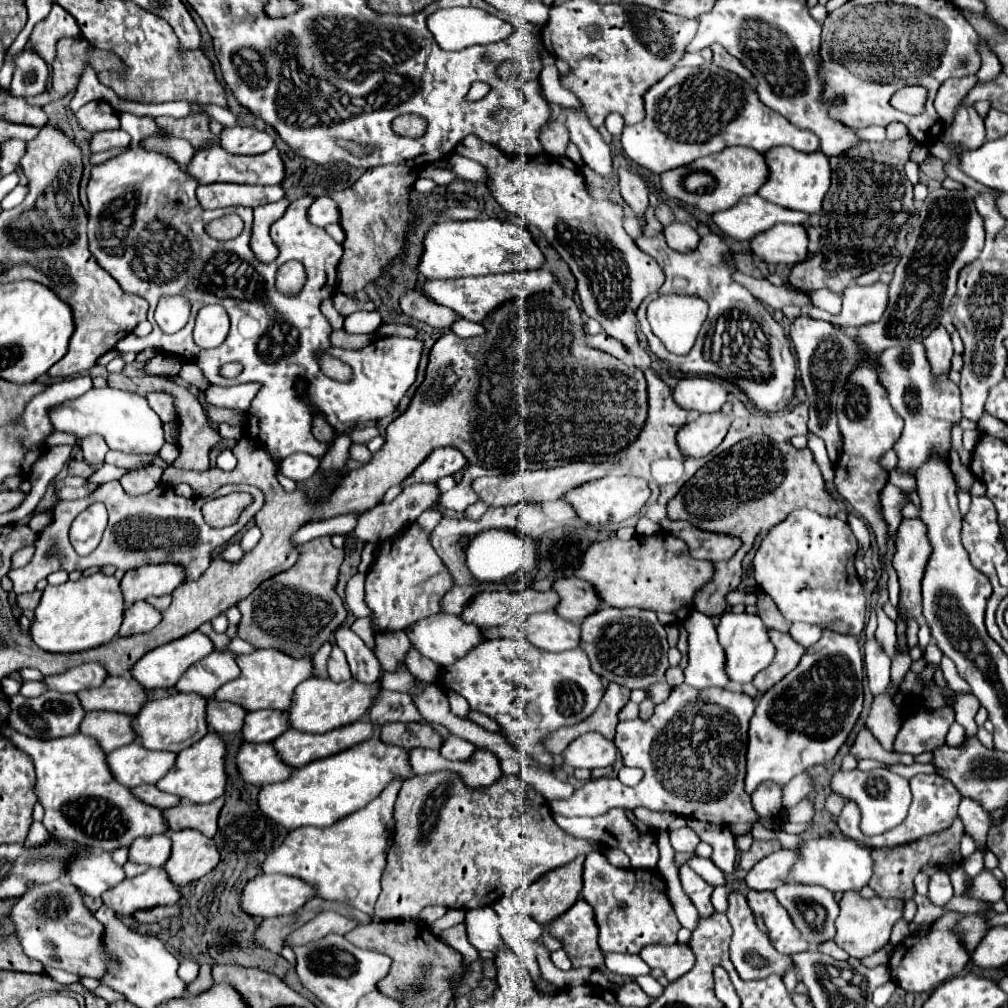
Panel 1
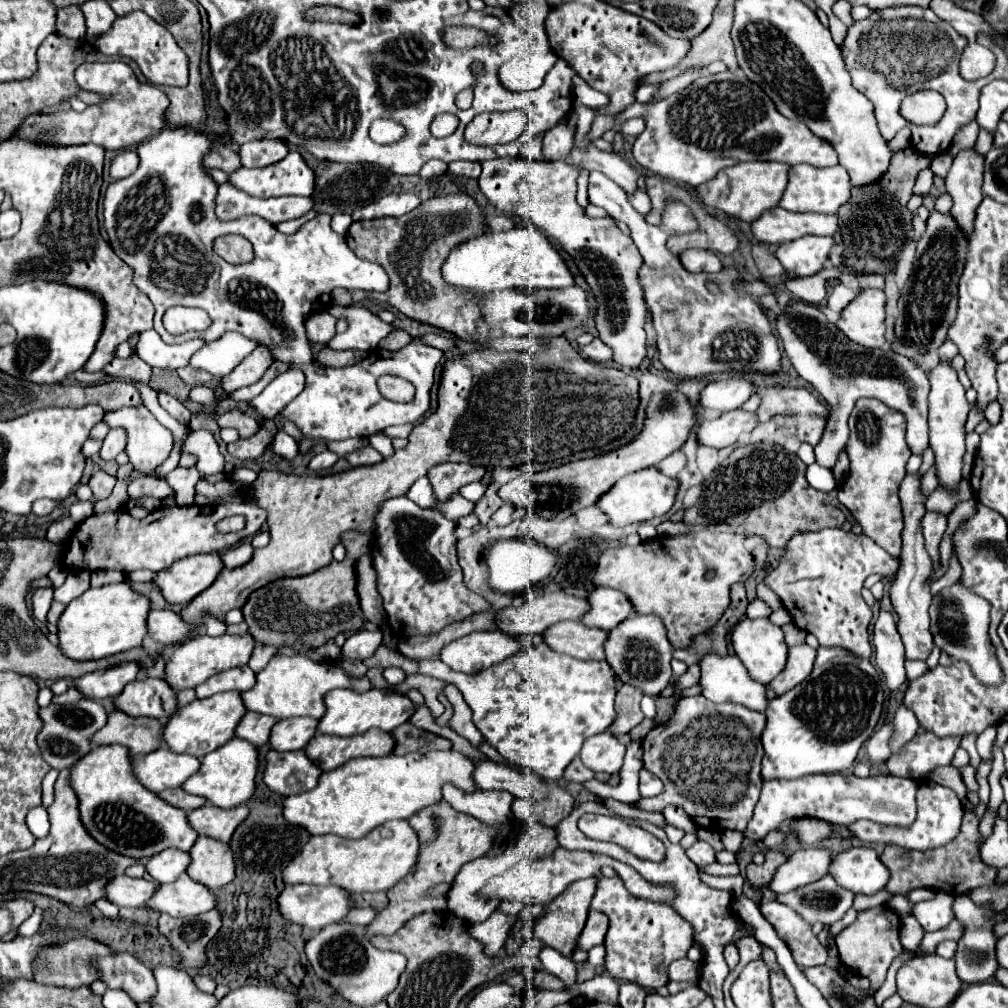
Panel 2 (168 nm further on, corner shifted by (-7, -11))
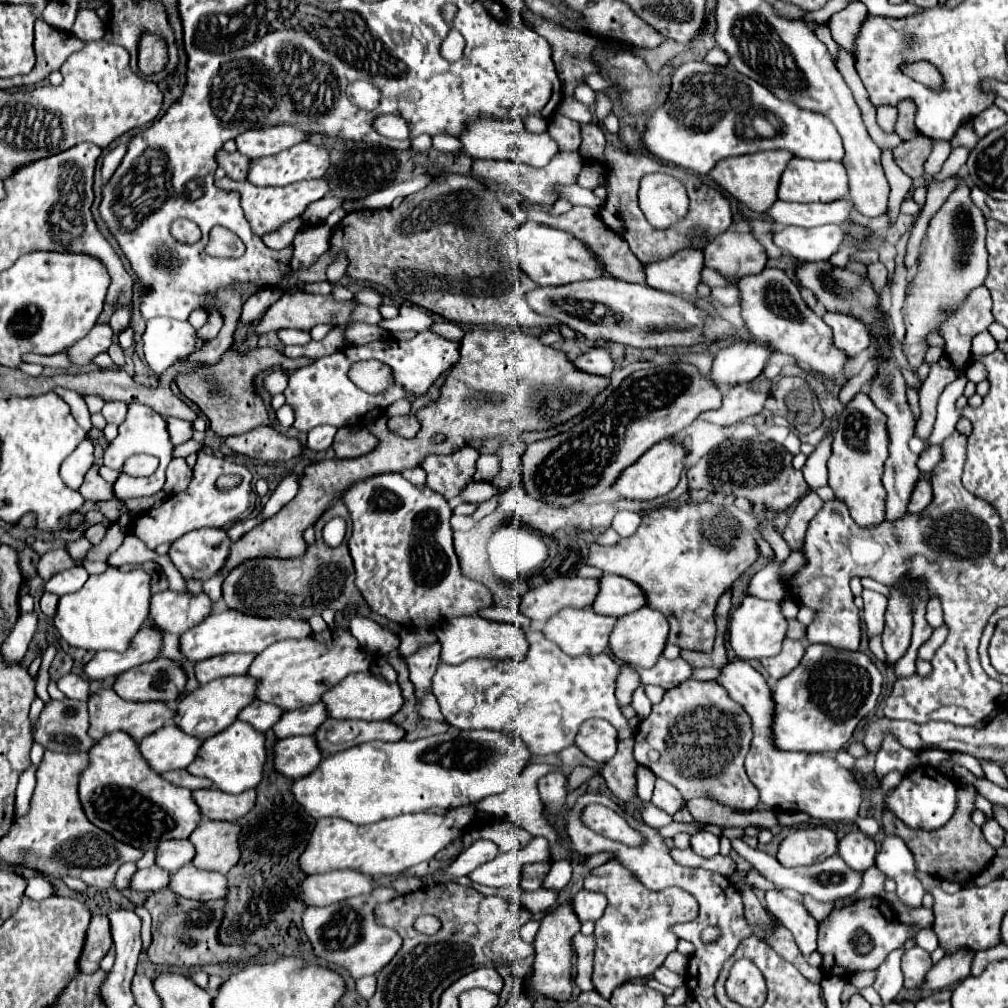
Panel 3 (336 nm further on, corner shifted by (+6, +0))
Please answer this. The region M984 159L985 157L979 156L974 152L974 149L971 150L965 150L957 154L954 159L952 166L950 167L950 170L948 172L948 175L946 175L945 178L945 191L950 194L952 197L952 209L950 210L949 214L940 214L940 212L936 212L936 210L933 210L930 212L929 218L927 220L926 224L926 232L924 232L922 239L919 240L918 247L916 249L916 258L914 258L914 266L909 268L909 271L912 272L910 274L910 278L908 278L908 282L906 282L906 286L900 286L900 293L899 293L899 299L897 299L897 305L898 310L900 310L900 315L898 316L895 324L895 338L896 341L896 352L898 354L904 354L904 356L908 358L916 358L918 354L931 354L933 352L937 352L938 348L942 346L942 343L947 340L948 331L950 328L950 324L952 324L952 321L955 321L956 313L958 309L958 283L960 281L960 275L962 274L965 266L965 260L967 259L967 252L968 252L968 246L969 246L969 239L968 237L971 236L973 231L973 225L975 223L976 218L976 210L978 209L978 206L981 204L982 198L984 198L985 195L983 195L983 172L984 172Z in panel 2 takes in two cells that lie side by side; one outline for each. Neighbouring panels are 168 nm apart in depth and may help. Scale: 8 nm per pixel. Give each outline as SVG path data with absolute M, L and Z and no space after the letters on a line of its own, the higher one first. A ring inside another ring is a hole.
M974 149L962 151L954 157L952 166L945 178L945 191L950 194L953 203L950 214L956 221L956 225L959 225L960 232L963 232L967 238L972 234L976 210L985 196L982 190L984 159L985 157L976 154Z
M933 210L930 212L929 218L926 224L926 232L924 232L922 239L919 240L918 247L916 249L916 258L914 258L914 266L909 268L909 271L912 272L910 274L910 278L908 278L908 282L906 282L906 286L900 286L899 299L897 299L898 310L900 310L900 315L898 316L895 324L895 338L896 341L896 352L898 354L904 354L904 356L908 358L916 358L918 354L931 354L933 352L937 352L938 348L942 346L942 343L947 340L948 331L950 328L950 324L952 321L955 321L956 313L958 309L958 283L960 281L960 275L962 274L965 266L965 260L967 259L967 252L969 246L969 239L963 235L963 232L960 232L959 225L956 225L956 221L952 218L951 214L940 214L940 212L936 212Z

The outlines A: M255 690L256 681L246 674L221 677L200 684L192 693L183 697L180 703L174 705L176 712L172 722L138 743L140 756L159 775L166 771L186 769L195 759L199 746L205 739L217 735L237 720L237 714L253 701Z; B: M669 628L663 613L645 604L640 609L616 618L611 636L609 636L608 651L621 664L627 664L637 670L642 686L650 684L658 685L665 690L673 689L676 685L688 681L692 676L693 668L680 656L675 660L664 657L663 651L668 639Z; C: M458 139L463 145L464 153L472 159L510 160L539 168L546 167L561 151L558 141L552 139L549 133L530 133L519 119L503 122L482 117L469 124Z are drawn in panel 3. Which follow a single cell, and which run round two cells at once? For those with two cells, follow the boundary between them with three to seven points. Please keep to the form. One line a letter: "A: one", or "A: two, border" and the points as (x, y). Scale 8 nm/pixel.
A: two, border (173, 721), (176, 726), (202, 741)
B: two, border (662, 653), (649, 668), (634, 667)
C: one

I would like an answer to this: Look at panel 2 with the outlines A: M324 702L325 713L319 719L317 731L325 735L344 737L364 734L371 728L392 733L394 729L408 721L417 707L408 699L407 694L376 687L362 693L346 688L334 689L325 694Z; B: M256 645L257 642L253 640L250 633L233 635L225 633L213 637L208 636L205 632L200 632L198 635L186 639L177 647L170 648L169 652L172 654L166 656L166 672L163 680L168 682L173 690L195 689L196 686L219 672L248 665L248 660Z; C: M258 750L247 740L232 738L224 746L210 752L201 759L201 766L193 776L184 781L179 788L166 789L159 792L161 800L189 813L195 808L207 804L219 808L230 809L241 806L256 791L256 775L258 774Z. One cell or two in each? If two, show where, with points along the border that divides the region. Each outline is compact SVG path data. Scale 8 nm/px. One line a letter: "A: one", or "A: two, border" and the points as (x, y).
A: one
B: one
C: two, border (181, 786), (185, 791), (201, 795), (208, 803)

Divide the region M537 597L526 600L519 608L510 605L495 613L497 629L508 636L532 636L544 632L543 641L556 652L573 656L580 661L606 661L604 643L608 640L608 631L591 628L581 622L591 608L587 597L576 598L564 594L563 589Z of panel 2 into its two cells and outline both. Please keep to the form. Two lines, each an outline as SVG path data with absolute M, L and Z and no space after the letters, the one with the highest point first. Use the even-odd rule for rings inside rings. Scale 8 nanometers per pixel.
M563 589L558 592L550 592L544 596L537 596L532 600L526 600L519 608L512 605L509 608L495 613L495 624L497 629L508 636L532 636L532 634L542 634L553 624L572 620L581 620L590 611L590 603L586 598L576 598L570 594L564 594Z
M581 620L562 621L549 626L543 641L552 650L580 661L606 661L604 643L609 633L585 626Z

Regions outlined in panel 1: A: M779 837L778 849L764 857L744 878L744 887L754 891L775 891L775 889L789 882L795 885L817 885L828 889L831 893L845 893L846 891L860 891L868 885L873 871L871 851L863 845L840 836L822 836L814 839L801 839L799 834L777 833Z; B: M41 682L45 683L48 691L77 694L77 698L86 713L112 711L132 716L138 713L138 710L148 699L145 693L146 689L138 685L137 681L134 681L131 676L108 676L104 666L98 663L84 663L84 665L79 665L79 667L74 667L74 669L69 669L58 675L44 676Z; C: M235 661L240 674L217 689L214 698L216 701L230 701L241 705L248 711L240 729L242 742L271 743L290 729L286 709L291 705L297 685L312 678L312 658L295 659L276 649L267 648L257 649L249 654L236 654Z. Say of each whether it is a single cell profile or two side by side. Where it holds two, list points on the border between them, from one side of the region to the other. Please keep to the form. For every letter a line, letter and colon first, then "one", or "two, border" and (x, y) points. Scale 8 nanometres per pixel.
A: two, border (779, 848), (791, 850), (796, 855), (795, 862), (787, 875), (788, 881)
B: two, border (108, 676), (95, 687), (82, 689), (76, 693)
C: two, border (285, 711), (263, 708), (248, 712)

